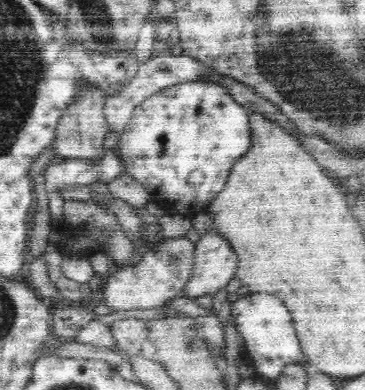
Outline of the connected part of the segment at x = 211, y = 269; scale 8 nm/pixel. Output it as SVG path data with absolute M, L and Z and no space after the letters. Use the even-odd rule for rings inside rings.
M213 229L196 242L191 279L183 288L182 295L195 300L203 294L215 294L236 277L237 268L236 251Z

